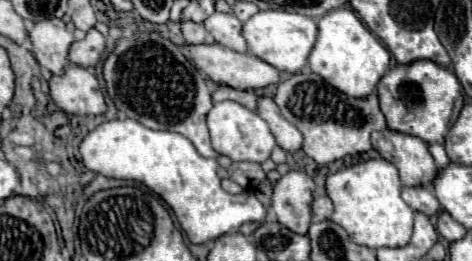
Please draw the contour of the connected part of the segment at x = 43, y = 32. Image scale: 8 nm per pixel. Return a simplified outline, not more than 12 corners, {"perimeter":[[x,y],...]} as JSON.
{"perimeter":[[36,22],[28,36],[40,66],[62,74],[74,36],[64,22]]}

